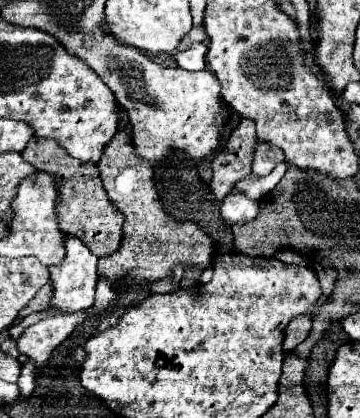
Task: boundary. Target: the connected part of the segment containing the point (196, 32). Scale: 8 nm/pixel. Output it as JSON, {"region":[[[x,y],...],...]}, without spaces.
{"region":[[[200,25],[200,27],[192,27],[190,35],[186,35],[186,39],[182,39],[178,51],[184,51],[186,47],[190,47],[190,43],[200,43],[200,41],[204,41],[204,39],[206,39],[206,31],[204,31],[204,27],[202,27],[202,25]]]}

